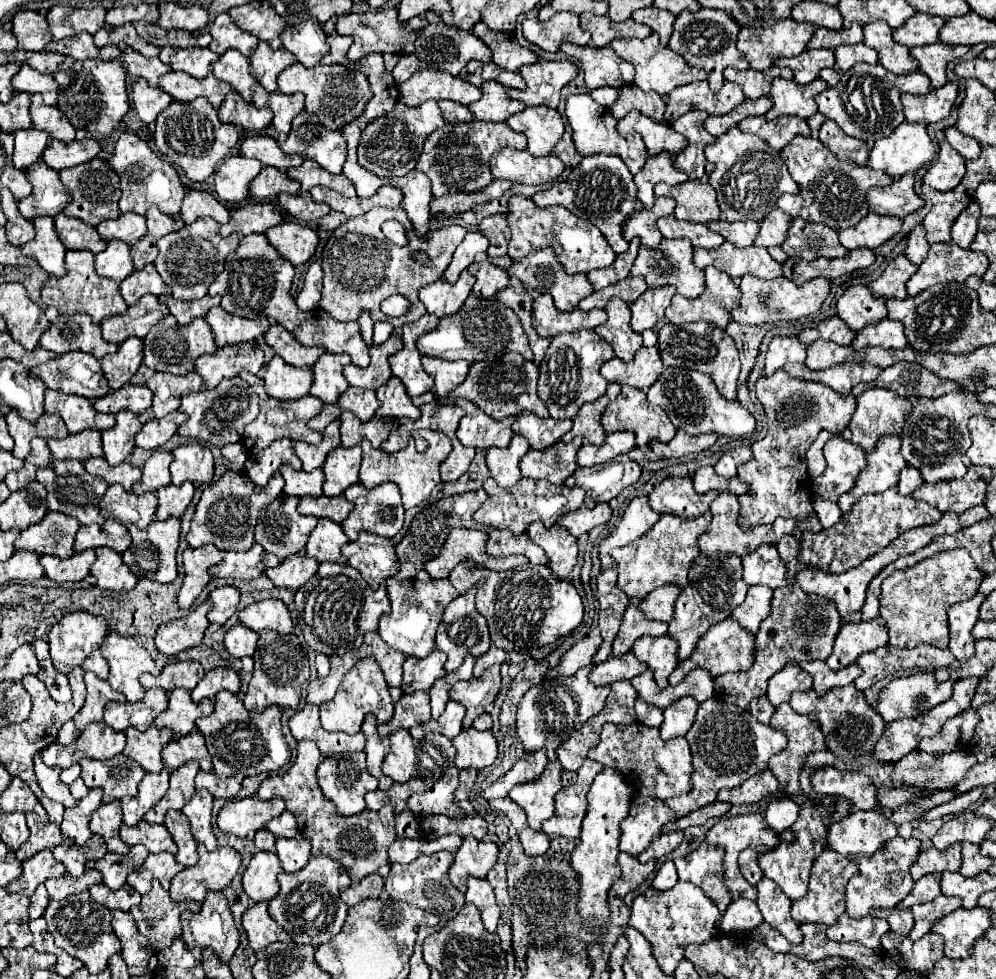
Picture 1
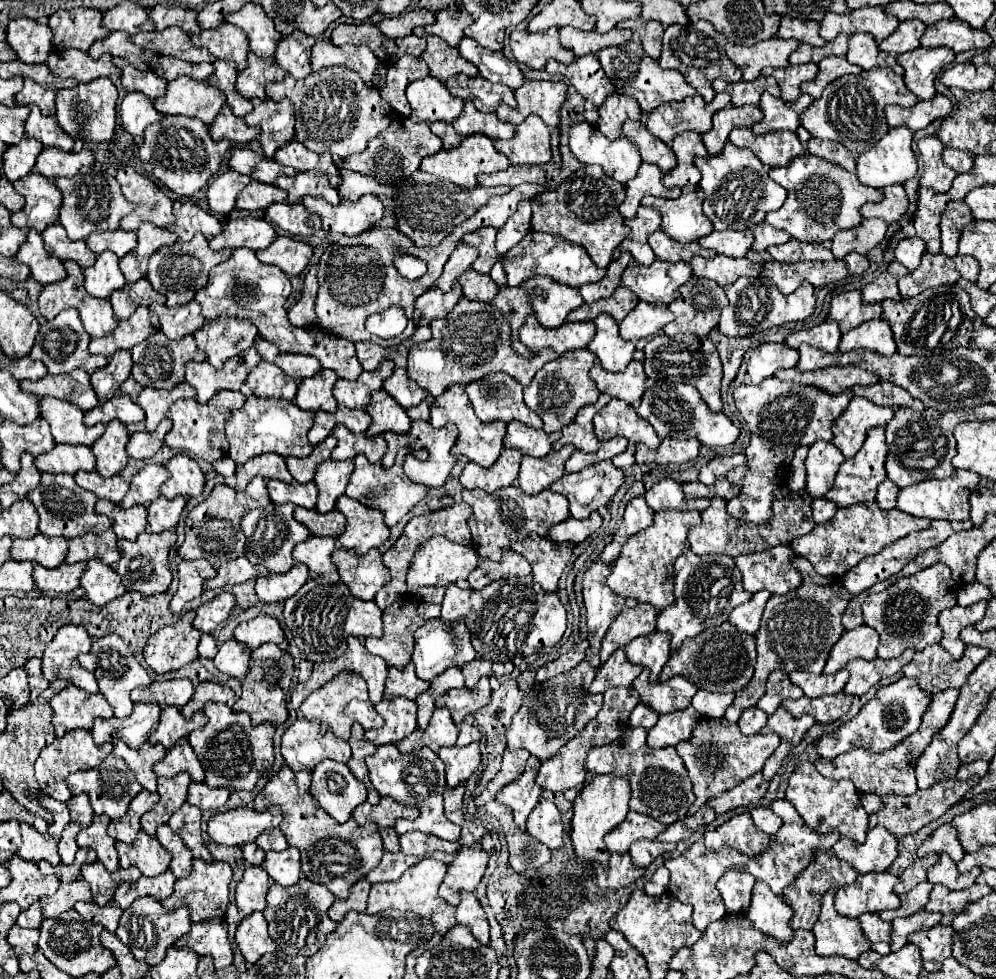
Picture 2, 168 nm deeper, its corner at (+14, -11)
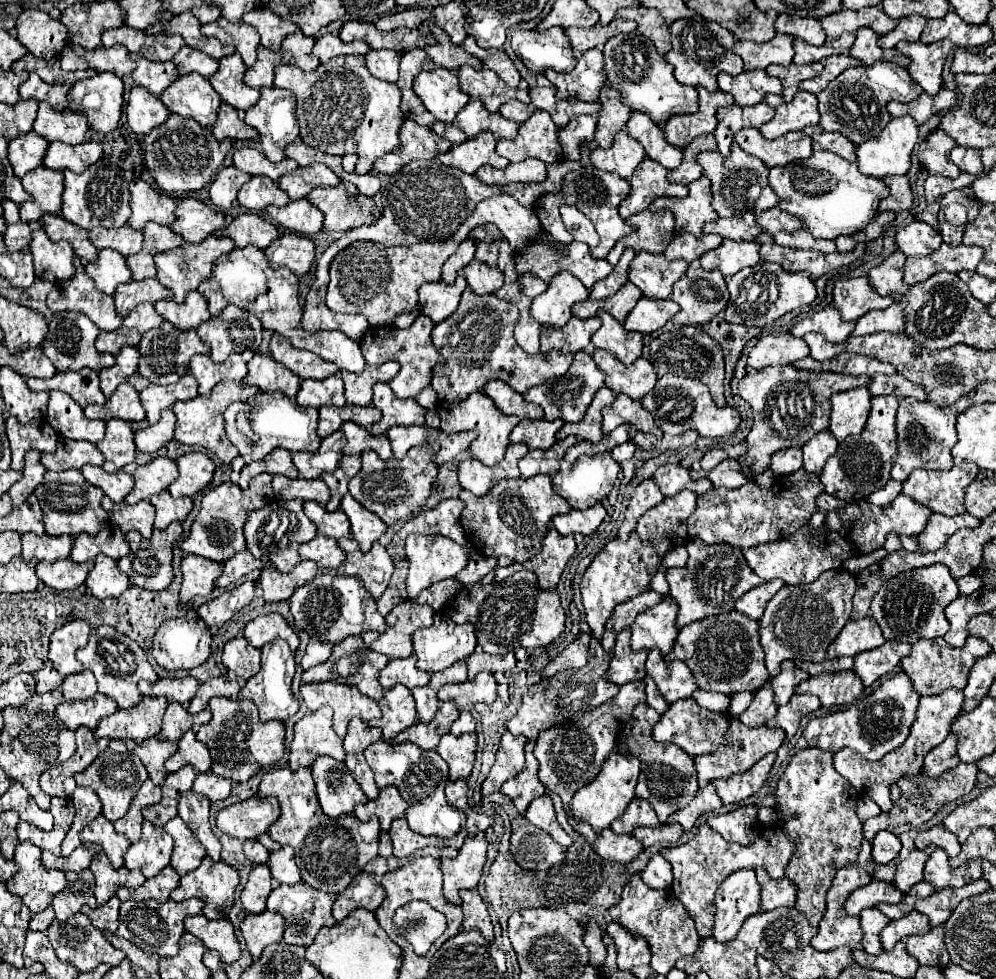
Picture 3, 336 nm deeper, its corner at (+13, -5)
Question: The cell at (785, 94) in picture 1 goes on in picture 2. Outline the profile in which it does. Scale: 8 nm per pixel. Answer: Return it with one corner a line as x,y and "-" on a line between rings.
767,92
761,94
761,102
759,108
763,112
763,120
753,124
753,132
755,134
767,134
767,132
775,132
775,130
791,130
795,132
799,122
799,114
813,102
813,96
809,94
801,94
795,102
787,104
781,98
773,98

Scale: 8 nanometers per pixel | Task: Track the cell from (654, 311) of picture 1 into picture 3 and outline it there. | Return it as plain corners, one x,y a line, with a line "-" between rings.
640,298
634,310
624,320
624,328
628,332
640,332
640,334
652,334
660,330
672,316
676,316
680,306
666,298
666,300
650,300

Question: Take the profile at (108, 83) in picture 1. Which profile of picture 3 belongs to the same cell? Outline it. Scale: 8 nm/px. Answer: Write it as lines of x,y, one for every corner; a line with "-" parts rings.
98,72
94,78
76,82
74,88
70,90
70,110
84,112
90,118
90,128
96,132
112,132
118,126
120,114
122,114
122,104
124,104
124,86
122,78
116,74
106,74

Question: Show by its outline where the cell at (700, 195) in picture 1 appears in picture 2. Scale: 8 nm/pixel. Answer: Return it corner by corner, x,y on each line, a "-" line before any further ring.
685,186
675,200
645,196
641,206
653,206
661,212
661,230
677,242
695,242
713,230
711,220
701,210
703,192
699,186

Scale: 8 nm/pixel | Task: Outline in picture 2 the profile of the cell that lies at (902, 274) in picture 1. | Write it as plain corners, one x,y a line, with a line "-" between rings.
897,260
891,262
889,268
887,268
875,282
867,284
867,286
861,290
863,302
865,302
865,304
875,304
875,302
883,302
883,300
887,300
887,298
891,298
891,300
895,300
895,302
901,300
899,290
897,290
897,280
899,280
901,276
905,276
905,274
907,274
907,268
905,268
905,266
901,266

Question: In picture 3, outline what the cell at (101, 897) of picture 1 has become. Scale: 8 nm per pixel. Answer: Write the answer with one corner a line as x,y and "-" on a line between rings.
112,896
110,902
106,902
104,906
98,906
98,908
86,906
86,910
82,910
82,914
86,914
98,930
116,932
118,930
118,908
120,908
120,900
116,896

